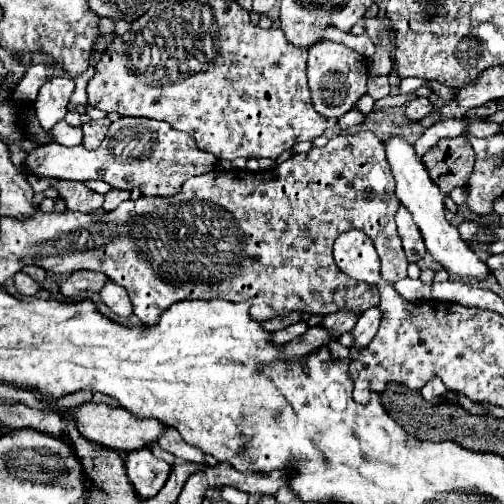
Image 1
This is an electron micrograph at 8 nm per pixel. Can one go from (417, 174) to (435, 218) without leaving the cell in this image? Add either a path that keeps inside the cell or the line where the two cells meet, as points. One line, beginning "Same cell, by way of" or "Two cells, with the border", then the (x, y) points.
Same cell, by way of (422, 198)

